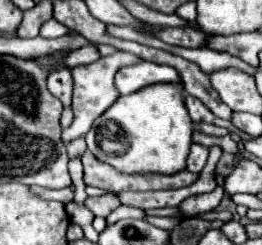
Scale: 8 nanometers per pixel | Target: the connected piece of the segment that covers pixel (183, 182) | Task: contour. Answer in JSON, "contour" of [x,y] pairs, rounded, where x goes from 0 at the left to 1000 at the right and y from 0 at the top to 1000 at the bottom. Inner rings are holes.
{"contour":[[[336,608],[321,616],[321,739],[328,755],[382,763],[397,780],[458,788],[458,780],[573,780],[573,771],[687,771],[733,755],[763,714],[718,706],[695,690],[664,714],[588,714],[588,706],[443,706],[427,673],[397,673],[374,657]]]}

